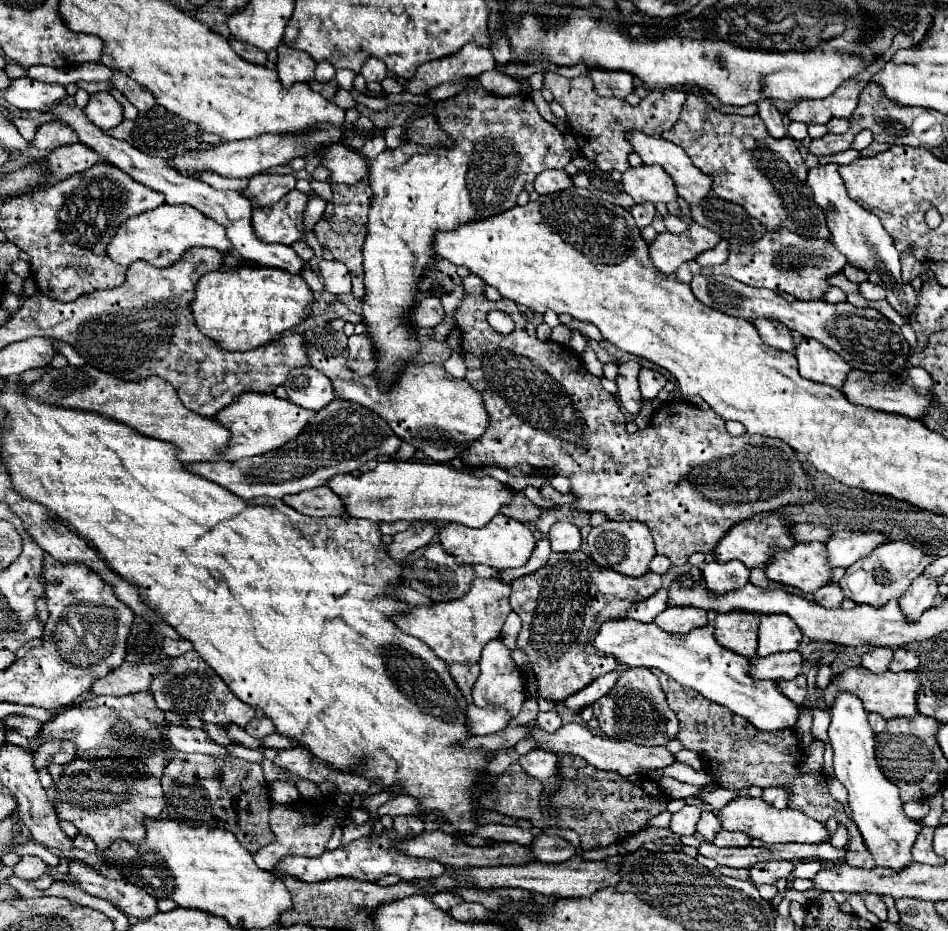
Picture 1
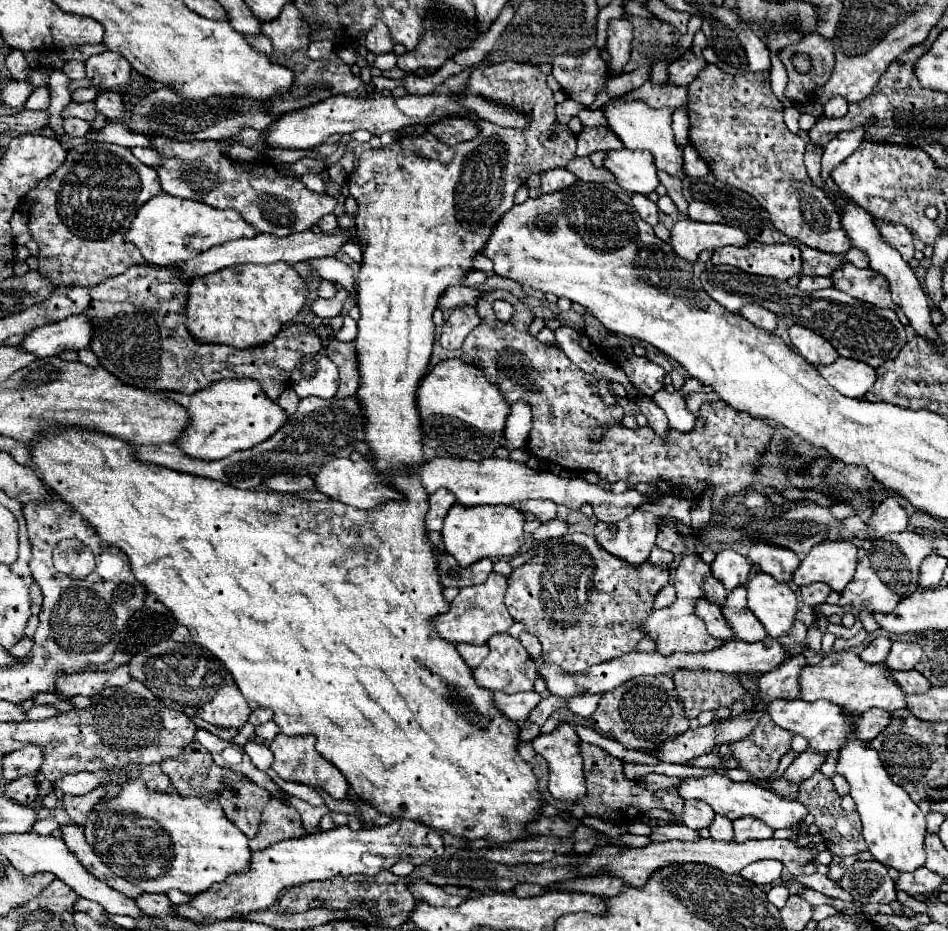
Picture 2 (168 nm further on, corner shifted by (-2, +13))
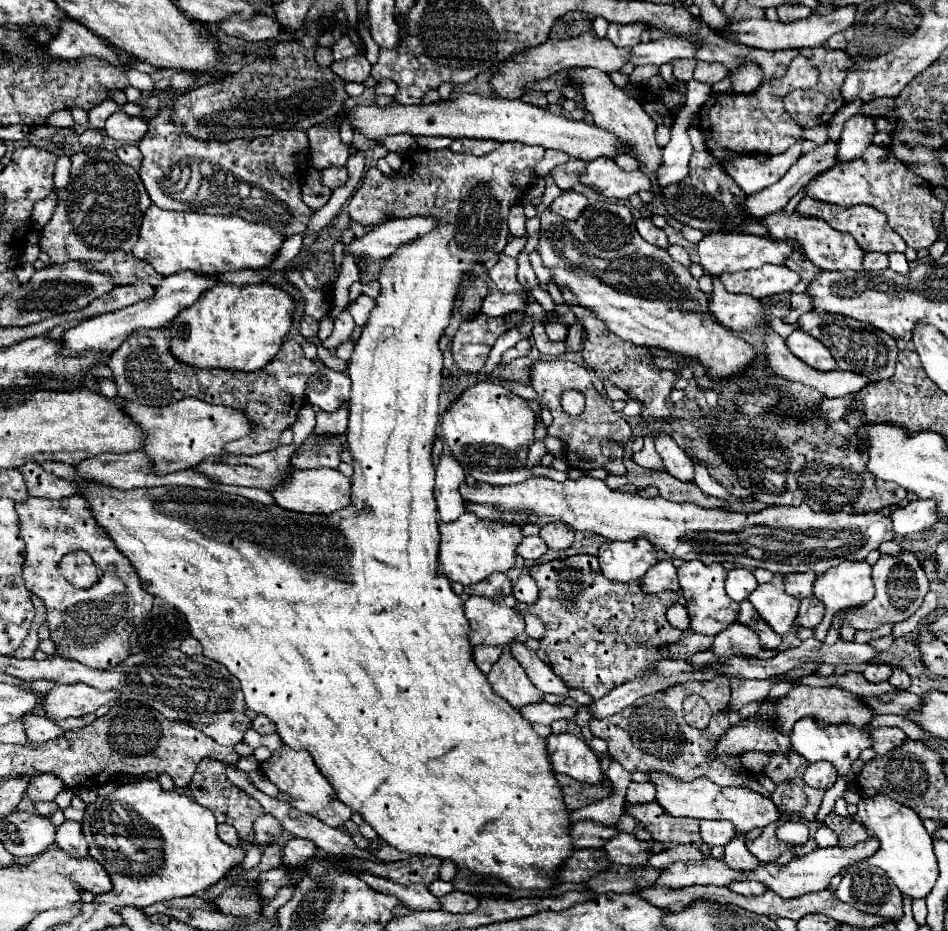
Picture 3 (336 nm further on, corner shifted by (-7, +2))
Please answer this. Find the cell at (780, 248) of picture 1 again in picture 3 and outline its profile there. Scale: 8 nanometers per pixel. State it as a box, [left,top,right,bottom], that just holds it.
[720,265,800,299]

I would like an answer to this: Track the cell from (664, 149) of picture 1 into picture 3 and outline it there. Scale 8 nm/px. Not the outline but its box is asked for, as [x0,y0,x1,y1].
[568,69,662,171]

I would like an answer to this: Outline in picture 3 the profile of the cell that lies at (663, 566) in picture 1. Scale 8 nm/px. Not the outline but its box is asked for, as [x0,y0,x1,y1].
[640,561,680,593]

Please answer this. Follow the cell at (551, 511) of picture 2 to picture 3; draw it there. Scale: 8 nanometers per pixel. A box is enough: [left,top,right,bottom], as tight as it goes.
[540,523,574,551]

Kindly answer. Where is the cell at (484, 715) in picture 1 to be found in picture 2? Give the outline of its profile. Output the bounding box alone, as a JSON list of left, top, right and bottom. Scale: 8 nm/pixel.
[493,692,541,722]

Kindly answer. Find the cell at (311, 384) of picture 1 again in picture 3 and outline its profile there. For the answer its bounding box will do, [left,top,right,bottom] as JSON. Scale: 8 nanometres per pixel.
[306,369,350,411]

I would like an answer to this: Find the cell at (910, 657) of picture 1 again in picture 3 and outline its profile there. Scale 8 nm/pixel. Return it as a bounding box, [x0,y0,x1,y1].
[888,669,910,691]

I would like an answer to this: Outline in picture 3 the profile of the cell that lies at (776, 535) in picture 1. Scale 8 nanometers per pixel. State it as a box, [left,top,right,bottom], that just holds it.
[786,571,816,599]

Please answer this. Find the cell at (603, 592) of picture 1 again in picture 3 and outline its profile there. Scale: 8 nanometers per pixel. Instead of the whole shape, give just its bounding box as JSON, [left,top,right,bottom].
[516,555,682,699]

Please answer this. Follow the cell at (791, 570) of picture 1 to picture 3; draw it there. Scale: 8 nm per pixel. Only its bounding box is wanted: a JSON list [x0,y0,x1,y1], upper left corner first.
[814,561,876,641]

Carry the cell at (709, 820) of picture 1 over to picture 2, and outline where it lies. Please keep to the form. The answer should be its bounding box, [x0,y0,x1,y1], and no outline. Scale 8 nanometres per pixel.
[709,814,733,840]

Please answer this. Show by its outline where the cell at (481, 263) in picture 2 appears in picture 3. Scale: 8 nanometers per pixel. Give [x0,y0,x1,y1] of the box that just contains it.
[501,237,527,258]

